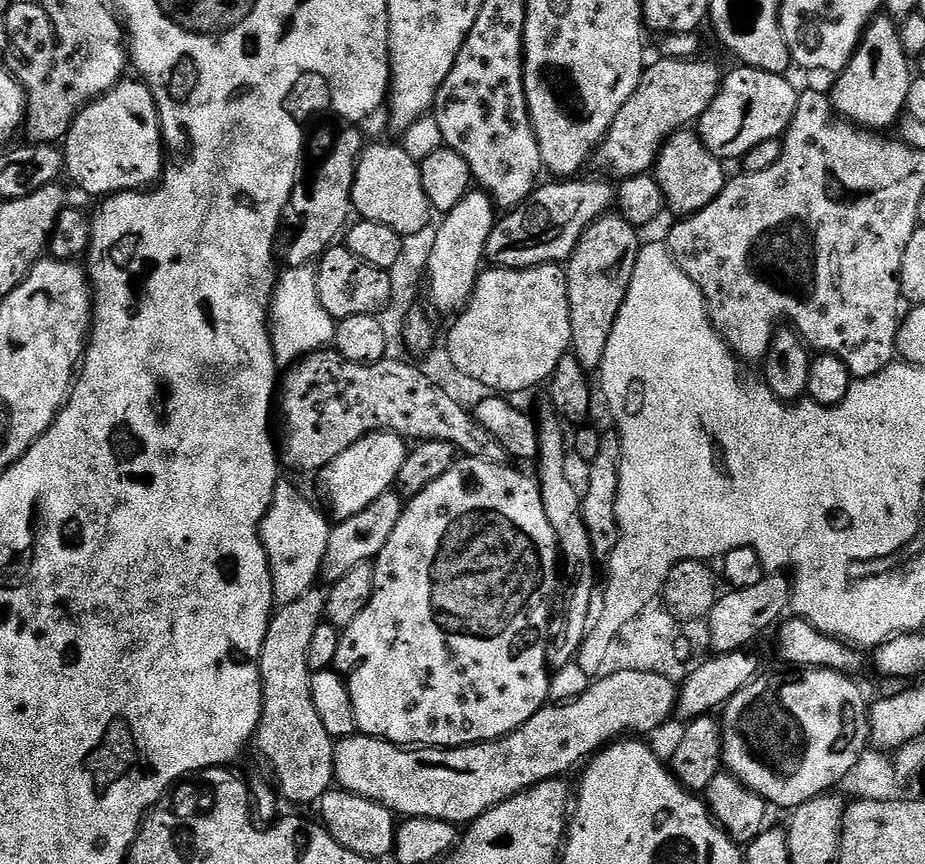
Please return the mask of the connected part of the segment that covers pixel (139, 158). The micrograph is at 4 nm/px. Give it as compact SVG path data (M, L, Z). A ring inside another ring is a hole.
M125 78L97 100L89 102L74 118L62 141L62 151L67 179L72 179L88 196L103 198L116 192L135 192L155 185L166 167L166 149L160 134L158 106L147 84L139 78Z

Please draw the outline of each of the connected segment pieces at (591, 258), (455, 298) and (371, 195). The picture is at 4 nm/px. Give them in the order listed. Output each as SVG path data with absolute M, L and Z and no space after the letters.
M619 214L599 216L584 231L574 254L566 262L572 335L570 352L589 374L600 367L606 342L610 342L610 330L614 330L618 310L622 310L622 302L630 290L642 243L640 236L638 229Z
M473 190L466 193L462 202L458 202L458 206L454 206L454 210L450 210L439 221L438 238L435 239L434 248L430 251L426 271L428 300L438 311L459 313L472 297L476 280L485 263L486 242L494 230L497 219L498 209L487 192Z
M369 143L360 153L352 186L352 207L359 219L382 222L382 226L390 226L403 237L418 233L434 220L433 206L426 198L426 190L422 190L420 165L399 143Z

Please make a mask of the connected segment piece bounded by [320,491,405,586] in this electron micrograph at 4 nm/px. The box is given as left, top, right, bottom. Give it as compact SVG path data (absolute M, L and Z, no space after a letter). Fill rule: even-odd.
M395 491L382 494L366 506L360 514L339 521L332 528L330 542L326 542L326 558L322 558L320 567L320 580L331 586L338 582L338 578L350 574L354 566L375 561L376 555L390 542L390 534L394 534L394 526L398 526L398 518L404 512L405 501Z

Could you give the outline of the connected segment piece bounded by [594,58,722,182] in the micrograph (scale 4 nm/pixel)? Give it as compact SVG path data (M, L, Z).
M693 58L690 60L665 60L657 59L657 64L649 63L644 70L644 77L640 80L638 90L630 94L630 102L618 110L618 118L610 126L604 140L597 146L594 153L594 165L597 173L619 182L629 180L635 176L643 176L651 173L656 166L656 160L660 157L660 148L676 132L695 125L706 114L710 102L720 93L722 83L722 71L712 60L705 58Z

